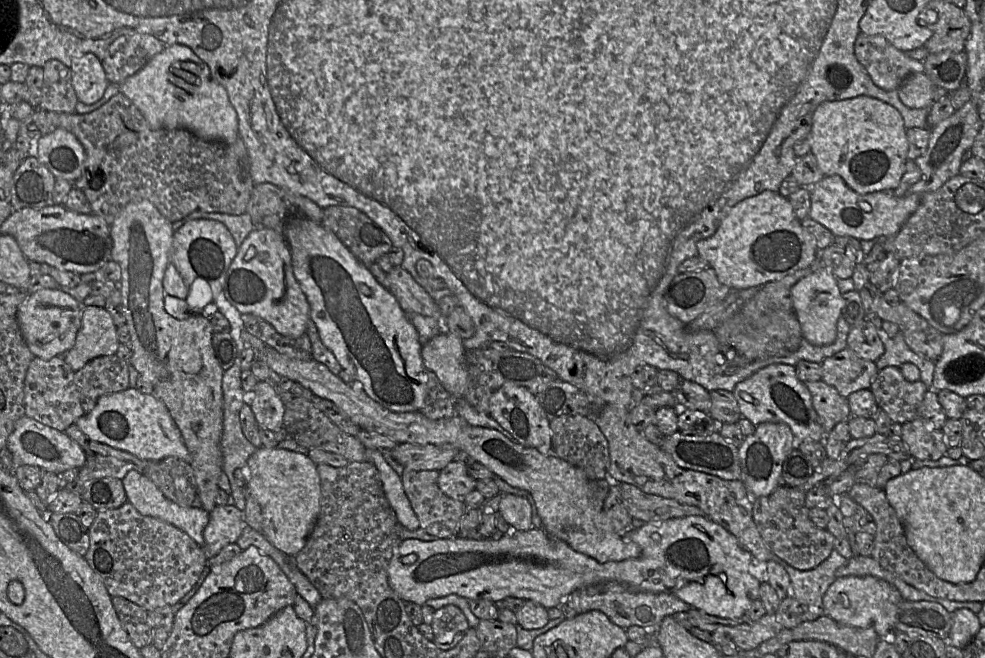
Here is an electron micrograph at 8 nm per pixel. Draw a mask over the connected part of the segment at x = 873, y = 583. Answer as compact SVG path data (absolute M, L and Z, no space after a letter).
M874 576L837 577L823 597L824 614L839 624L873 628L879 637L895 632L898 609L903 598L890 583Z

